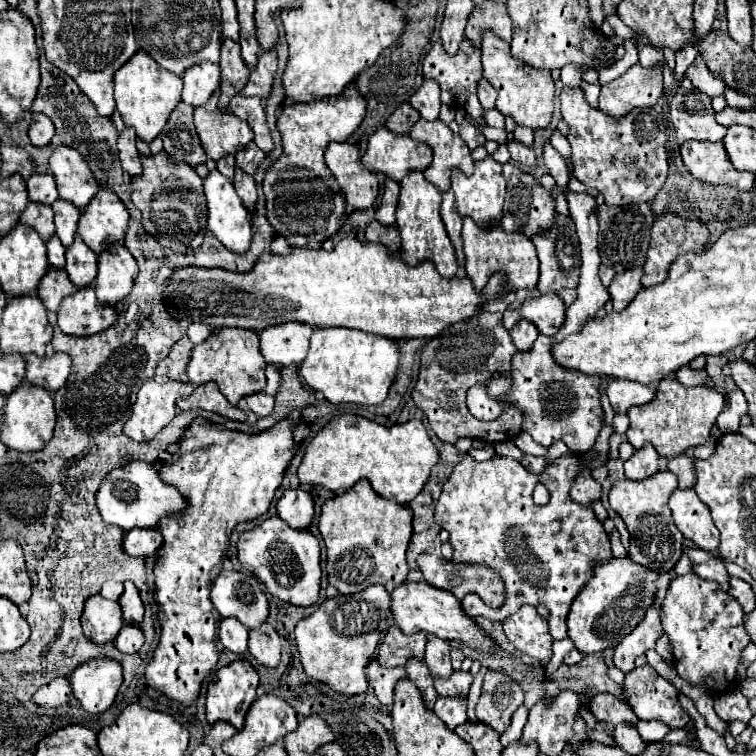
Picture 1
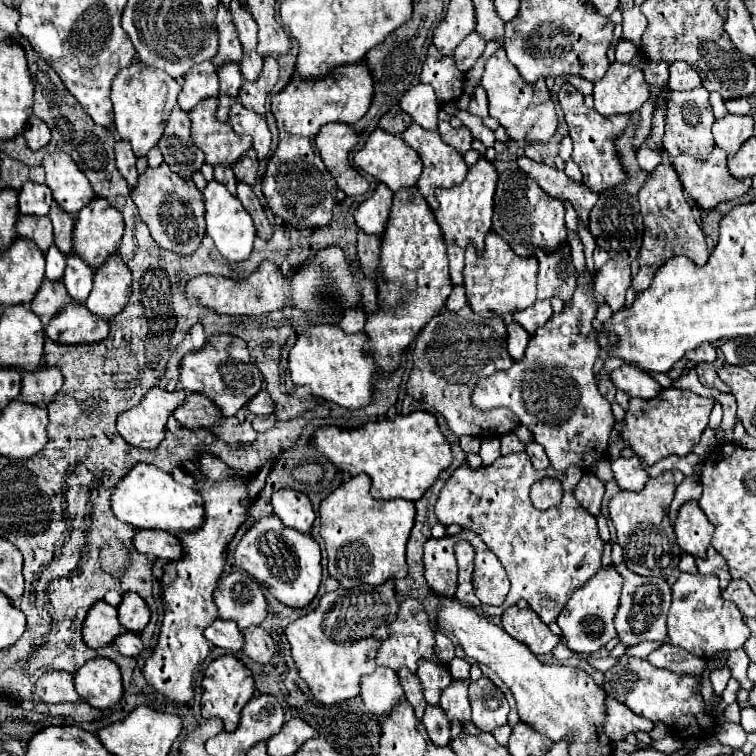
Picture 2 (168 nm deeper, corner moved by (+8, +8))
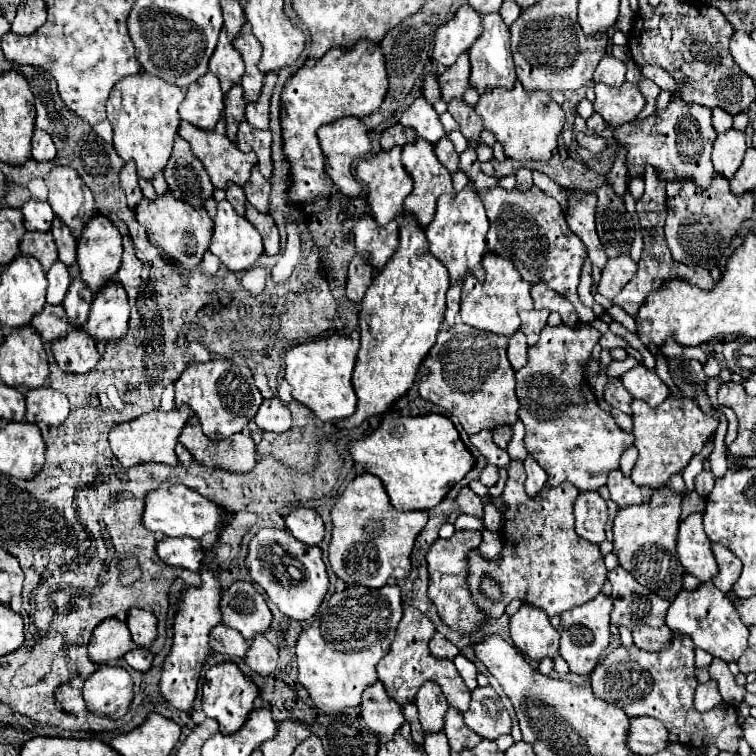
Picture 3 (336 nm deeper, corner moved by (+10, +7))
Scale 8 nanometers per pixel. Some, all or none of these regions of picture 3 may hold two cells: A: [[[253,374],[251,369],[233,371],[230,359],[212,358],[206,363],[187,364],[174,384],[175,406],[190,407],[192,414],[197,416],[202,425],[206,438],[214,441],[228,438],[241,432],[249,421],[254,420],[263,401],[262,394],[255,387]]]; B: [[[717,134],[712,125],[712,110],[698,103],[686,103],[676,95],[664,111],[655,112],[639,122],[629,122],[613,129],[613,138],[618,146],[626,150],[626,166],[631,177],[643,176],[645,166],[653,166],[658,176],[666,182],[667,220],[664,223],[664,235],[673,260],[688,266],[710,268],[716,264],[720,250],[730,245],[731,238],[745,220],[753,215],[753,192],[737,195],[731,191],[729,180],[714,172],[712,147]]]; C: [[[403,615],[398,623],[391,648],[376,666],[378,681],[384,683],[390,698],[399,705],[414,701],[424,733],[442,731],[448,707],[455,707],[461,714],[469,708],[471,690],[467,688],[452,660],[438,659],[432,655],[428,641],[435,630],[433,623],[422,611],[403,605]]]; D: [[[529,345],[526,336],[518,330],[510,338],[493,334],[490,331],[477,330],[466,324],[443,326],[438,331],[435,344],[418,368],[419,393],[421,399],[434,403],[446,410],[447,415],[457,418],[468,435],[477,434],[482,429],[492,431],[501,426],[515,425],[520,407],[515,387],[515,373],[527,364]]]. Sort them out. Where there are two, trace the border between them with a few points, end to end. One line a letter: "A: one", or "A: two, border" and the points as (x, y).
A: one
B: two, border (715, 173), (706, 187), (698, 185), (694, 181), (680, 178), (673, 178), (666, 182)
C: two, border (414, 700), (414, 695), (426, 681), (434, 681), (440, 687), (449, 705)
D: two, border (509, 338), (506, 354), (515, 372)

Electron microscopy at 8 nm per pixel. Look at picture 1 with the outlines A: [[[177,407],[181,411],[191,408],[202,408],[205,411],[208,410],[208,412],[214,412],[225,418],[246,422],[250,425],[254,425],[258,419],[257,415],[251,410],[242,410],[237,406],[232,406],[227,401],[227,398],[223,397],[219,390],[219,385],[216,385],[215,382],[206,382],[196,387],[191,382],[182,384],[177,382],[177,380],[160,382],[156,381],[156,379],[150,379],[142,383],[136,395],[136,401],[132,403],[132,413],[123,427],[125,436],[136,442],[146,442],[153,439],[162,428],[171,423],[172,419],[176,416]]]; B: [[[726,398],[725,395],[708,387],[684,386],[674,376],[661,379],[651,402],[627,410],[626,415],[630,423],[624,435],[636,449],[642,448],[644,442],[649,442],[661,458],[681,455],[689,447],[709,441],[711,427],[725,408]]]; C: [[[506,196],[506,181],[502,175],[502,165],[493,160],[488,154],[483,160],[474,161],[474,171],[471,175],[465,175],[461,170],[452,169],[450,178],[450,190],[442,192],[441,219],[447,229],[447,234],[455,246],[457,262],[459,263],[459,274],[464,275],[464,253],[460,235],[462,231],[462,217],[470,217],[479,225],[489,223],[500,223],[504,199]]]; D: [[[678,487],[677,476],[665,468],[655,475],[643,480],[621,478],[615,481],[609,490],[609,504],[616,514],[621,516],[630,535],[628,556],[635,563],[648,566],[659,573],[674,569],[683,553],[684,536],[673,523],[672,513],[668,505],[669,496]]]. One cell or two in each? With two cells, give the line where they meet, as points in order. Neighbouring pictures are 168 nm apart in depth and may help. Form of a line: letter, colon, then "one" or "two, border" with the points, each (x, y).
A: two, border (196, 387), (190, 394), (181, 396), (175, 402), (176, 407)
B: one
C: two, border (450, 188), (453, 193), (456, 209), (462, 216)
D: one

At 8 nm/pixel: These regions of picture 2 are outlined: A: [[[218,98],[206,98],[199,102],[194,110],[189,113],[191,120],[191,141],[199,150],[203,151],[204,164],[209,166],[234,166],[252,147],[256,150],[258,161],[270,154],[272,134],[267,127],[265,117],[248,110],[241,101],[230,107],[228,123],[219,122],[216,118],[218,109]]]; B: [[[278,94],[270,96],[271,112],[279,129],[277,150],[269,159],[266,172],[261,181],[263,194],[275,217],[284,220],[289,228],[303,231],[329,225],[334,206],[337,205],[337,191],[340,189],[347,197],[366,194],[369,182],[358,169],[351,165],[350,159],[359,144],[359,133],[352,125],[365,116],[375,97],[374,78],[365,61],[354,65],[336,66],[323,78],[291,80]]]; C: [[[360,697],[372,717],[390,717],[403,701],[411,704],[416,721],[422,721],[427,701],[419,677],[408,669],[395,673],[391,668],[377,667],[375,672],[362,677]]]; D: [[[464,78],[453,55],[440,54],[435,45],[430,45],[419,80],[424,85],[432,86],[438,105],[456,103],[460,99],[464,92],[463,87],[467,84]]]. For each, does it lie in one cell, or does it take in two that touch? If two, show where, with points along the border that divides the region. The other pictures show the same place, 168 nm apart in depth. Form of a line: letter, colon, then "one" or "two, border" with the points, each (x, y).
A: two, border (228, 122), (238, 134), (247, 135), (251, 139), (252, 146)
B: two, border (352, 124), (344, 122), (325, 123), (318, 130), (314, 138), (320, 158), (338, 188)
C: two, border (398, 673), (397, 677), (406, 700)
D: one

